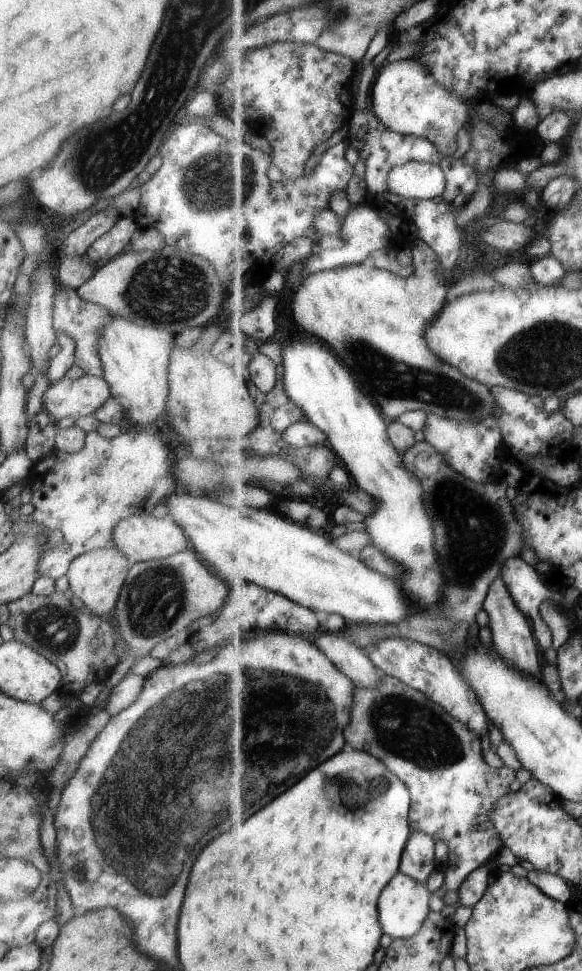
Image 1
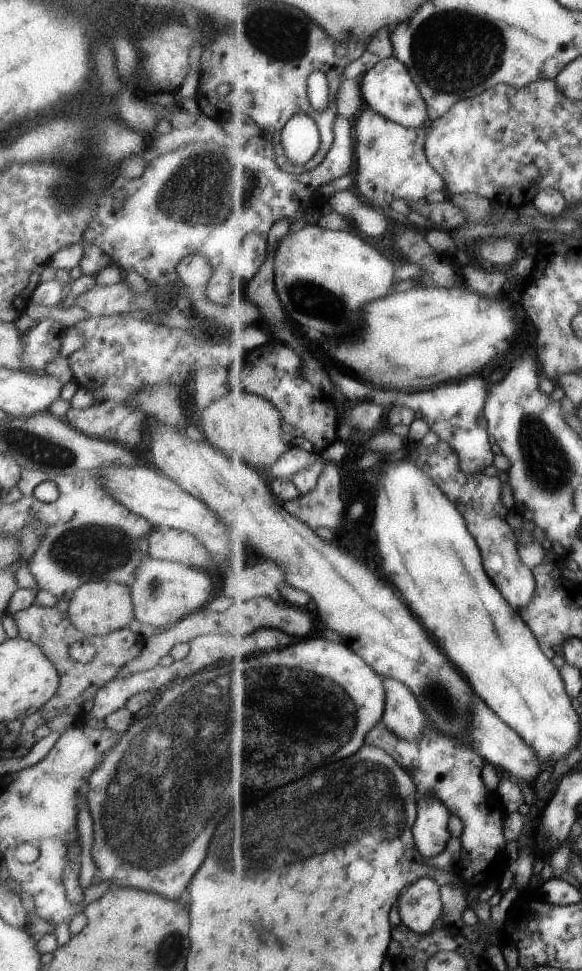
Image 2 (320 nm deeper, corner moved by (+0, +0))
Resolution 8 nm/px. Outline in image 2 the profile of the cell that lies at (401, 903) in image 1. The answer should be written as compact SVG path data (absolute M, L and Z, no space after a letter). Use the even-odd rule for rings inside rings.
M429 877L411 883L396 903L402 924L415 934L428 934L444 910L441 888Z

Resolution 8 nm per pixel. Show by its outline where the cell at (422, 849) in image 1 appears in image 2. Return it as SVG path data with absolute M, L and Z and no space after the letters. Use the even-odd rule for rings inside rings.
M422 796L418 800L418 818L413 834L417 849L427 860L447 849L452 838L451 812L435 796Z

